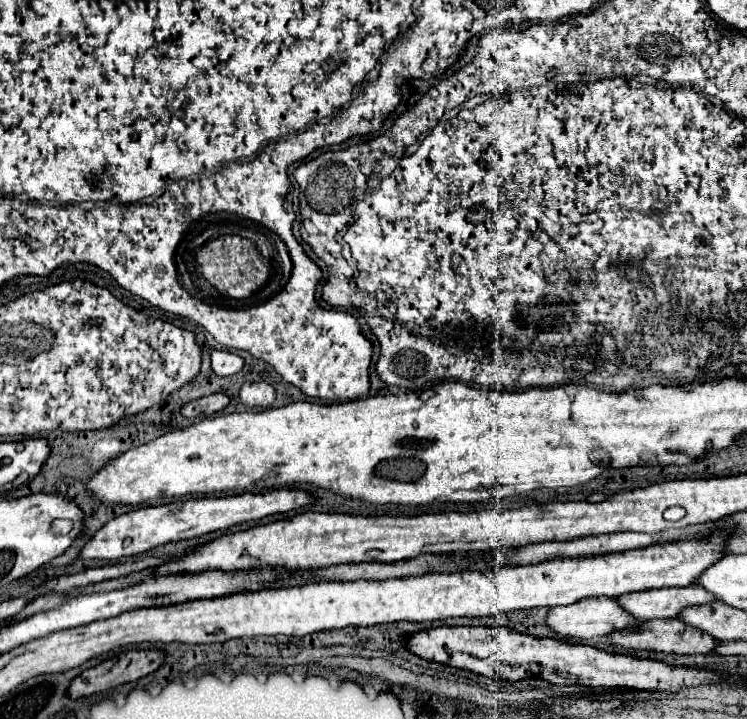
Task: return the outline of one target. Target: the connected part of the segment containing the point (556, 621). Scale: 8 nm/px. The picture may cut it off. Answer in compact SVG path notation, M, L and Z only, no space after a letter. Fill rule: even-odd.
M589 597L589 599L581 599L573 605L567 605L567 607L553 607L549 611L549 617L547 617L547 625L555 631L555 633L561 633L561 635L567 635L567 637L575 637L575 639L593 639L593 637L603 637L603 635L611 635L613 631L621 631L625 627L631 627L631 625L637 625L641 623L639 619L635 619L631 613L627 613L617 597Z

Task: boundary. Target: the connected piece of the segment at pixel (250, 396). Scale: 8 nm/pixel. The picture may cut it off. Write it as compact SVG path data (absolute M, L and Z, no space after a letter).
M263 381L243 383L239 399L247 407L269 407L275 401L275 389Z

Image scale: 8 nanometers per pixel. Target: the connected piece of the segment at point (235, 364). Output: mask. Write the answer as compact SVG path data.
M213 351L211 353L211 367L217 375L235 375L243 367L243 359L231 351Z

